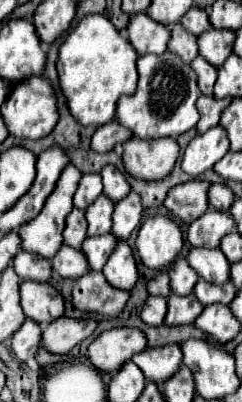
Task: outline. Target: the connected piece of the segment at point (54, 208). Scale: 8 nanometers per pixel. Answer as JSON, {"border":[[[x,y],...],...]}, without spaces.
{"border":[[[66,165],[66,169],[62,171],[58,183],[56,183],[56,189],[50,193],[50,197],[46,199],[46,205],[42,209],[42,213],[34,219],[34,221],[28,221],[26,225],[22,225],[18,229],[18,237],[20,237],[20,249],[22,251],[28,251],[28,253],[36,253],[40,257],[46,257],[46,259],[52,259],[54,253],[62,247],[62,225],[66,225],[66,215],[72,211],[72,195],[74,195],[74,189],[78,187],[78,181],[80,181],[80,173],[78,169],[74,169],[74,165]]]}

